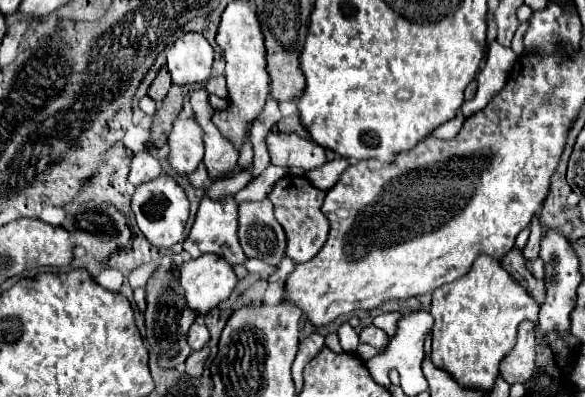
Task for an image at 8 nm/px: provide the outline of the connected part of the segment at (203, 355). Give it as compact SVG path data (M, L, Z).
M205 345L201 351L193 351L187 361L185 361L185 367L187 367L187 373L191 377L199 377L203 373L203 365L207 361L207 355L209 355L209 347Z

